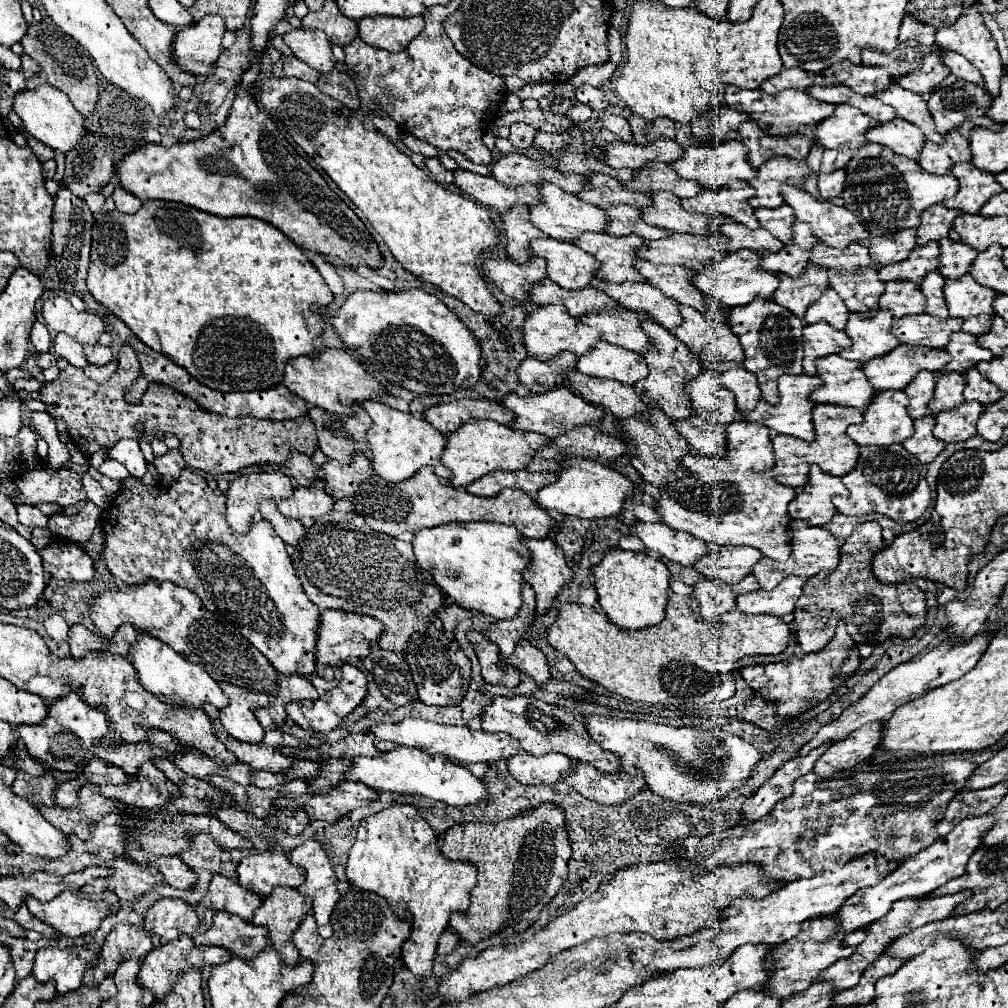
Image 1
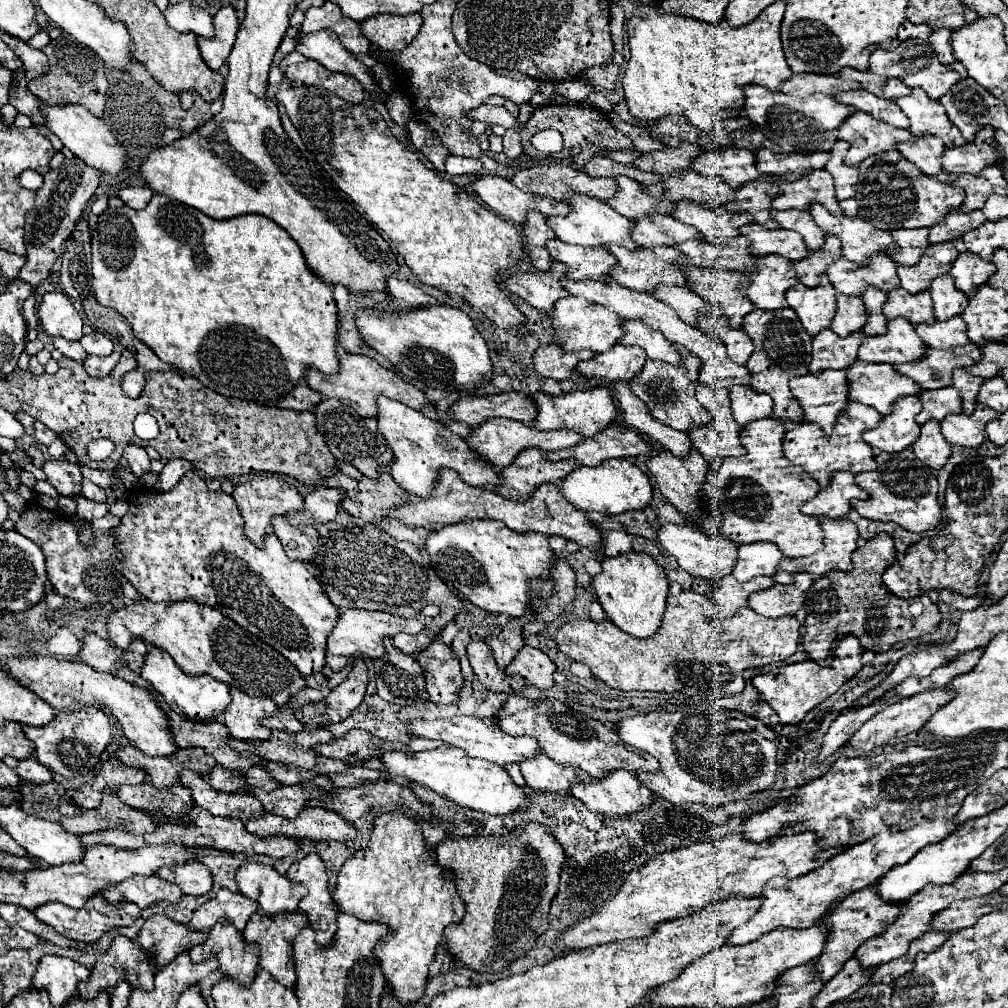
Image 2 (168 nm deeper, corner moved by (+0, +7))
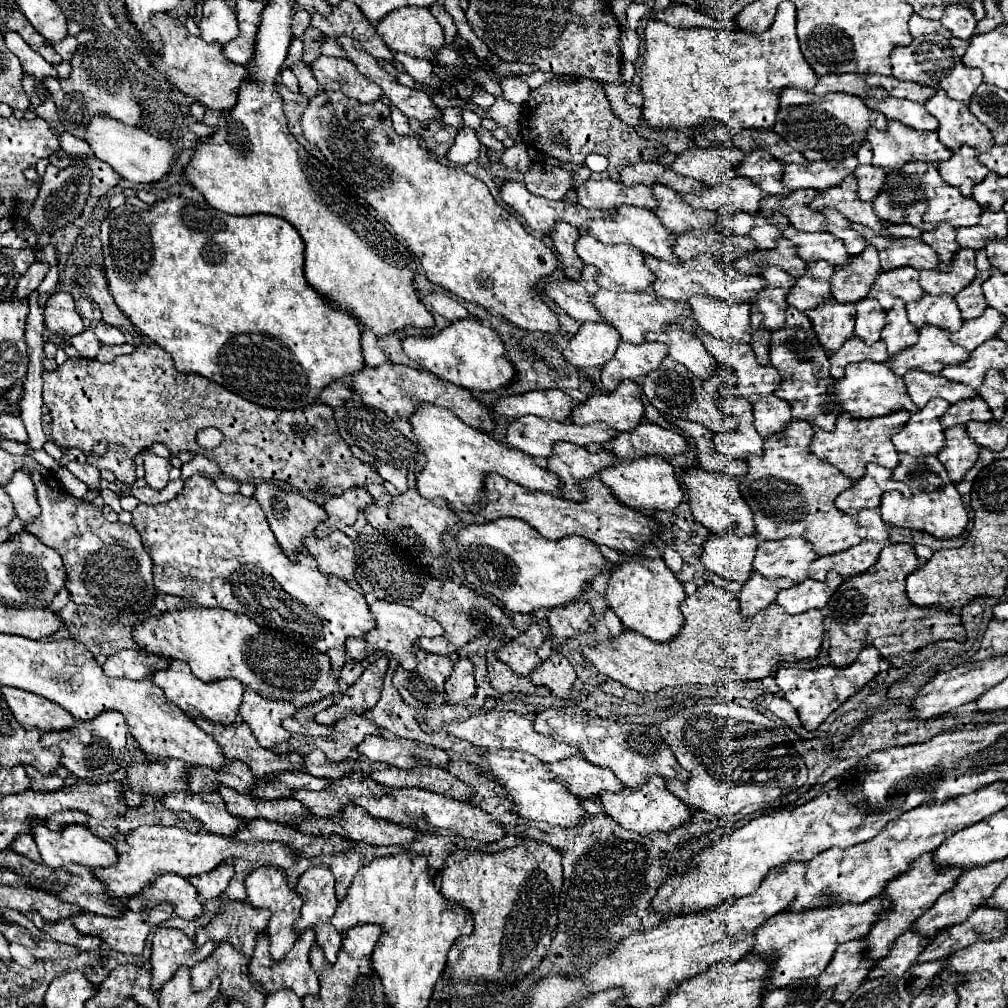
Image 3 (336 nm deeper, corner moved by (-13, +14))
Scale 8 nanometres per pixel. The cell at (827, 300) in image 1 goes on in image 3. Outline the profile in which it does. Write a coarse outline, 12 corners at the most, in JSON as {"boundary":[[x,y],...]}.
{"boundary":[[872,297],[856,305],[856,331],[866,345],[880,339],[886,313]]}

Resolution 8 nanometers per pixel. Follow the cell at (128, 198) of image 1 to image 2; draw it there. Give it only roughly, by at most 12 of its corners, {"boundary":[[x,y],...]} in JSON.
{"boundary":[[127,186],[119,198],[135,210],[149,204],[153,192],[149,188]]}

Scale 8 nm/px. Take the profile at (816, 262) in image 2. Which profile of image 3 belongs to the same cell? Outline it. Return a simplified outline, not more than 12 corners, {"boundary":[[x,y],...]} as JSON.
{"boundary":[[874,245],[836,267],[836,301],[858,303],[882,273]]}

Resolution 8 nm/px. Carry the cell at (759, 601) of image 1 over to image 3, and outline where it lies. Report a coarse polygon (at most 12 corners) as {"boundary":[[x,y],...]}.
{"boundary":[[844,577],[806,579],[778,593],[776,603],[790,615],[822,609]]}

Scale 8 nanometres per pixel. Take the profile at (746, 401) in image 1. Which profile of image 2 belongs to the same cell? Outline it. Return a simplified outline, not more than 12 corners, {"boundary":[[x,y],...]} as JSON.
{"boundary":[[749,384],[729,388],[733,418],[745,426],[773,414],[769,394]]}

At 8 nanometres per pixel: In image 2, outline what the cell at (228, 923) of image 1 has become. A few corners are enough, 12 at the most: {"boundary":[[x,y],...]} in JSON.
{"boundary":[[231,922],[215,924],[193,962],[209,954],[219,970],[249,984],[259,970],[255,948]]}

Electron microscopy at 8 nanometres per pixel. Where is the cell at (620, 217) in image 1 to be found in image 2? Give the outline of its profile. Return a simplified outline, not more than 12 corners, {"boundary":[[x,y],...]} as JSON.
{"boundary":[[673,216],[635,220],[637,246],[675,246],[691,240],[691,226]]}

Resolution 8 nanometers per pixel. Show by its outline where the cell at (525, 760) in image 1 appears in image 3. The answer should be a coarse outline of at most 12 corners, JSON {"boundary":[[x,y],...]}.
{"boundary":[[580,755],[548,769],[580,799],[624,785],[608,769]]}

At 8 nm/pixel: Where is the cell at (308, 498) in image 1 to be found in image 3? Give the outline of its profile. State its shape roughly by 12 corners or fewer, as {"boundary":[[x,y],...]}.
{"boundary":[[364,487],[324,503],[328,519],[318,537],[354,525],[358,513],[374,499]]}

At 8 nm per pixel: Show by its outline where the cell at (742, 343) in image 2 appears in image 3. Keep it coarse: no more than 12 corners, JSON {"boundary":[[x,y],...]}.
{"boundary":[[770,331],[752,333],[752,349],[760,365],[770,365]]}

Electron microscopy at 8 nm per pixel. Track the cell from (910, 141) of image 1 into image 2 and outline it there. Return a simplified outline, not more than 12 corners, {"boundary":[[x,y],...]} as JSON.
{"boundary":[[915,136],[897,150],[921,172],[951,178],[939,162],[945,144],[937,136]]}

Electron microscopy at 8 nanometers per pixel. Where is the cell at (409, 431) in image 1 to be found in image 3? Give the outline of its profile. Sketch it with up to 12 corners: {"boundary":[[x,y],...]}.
{"boundary":[[420,405],[410,423],[428,459],[418,493],[484,501],[488,473],[560,495],[534,457]]}

